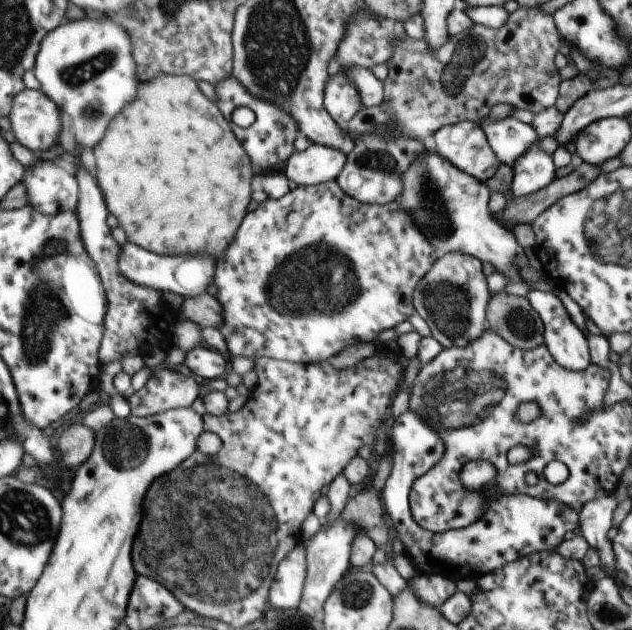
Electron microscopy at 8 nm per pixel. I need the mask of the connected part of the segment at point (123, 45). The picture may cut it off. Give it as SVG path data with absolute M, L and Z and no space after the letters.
M105 16L104 20L84 18L71 21L53 29L43 39L34 71L42 91L62 110L63 131L59 137L58 149L72 155L75 151L92 151L95 145L99 145L107 133L109 123L137 99L139 91L131 35L125 27L115 23L109 16Z

